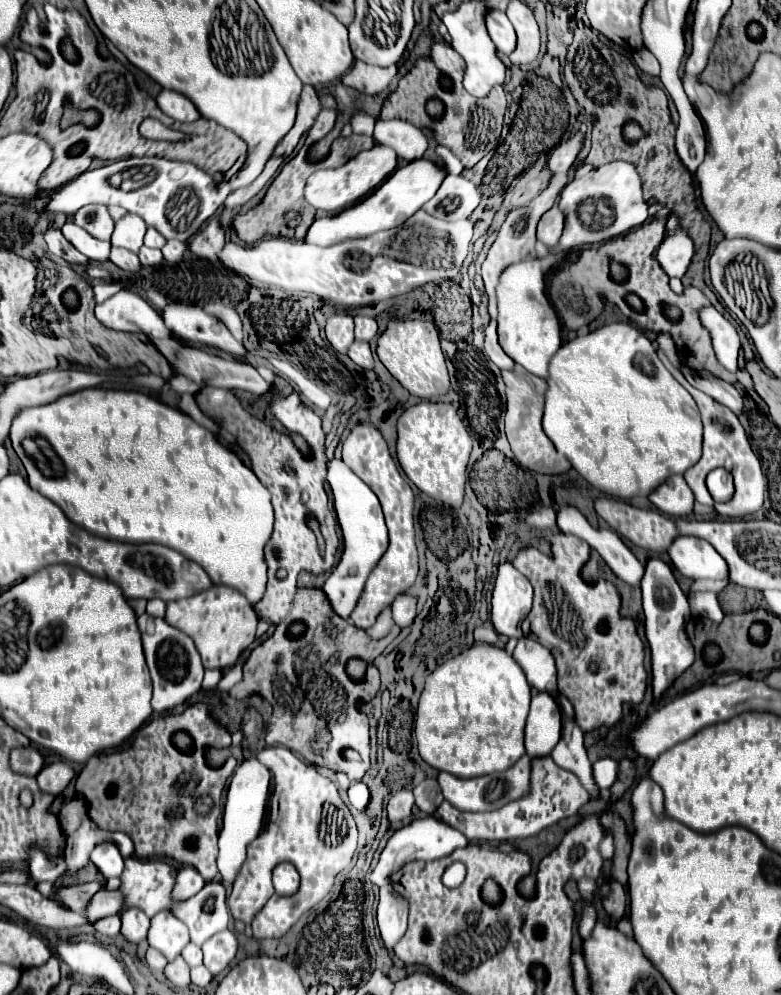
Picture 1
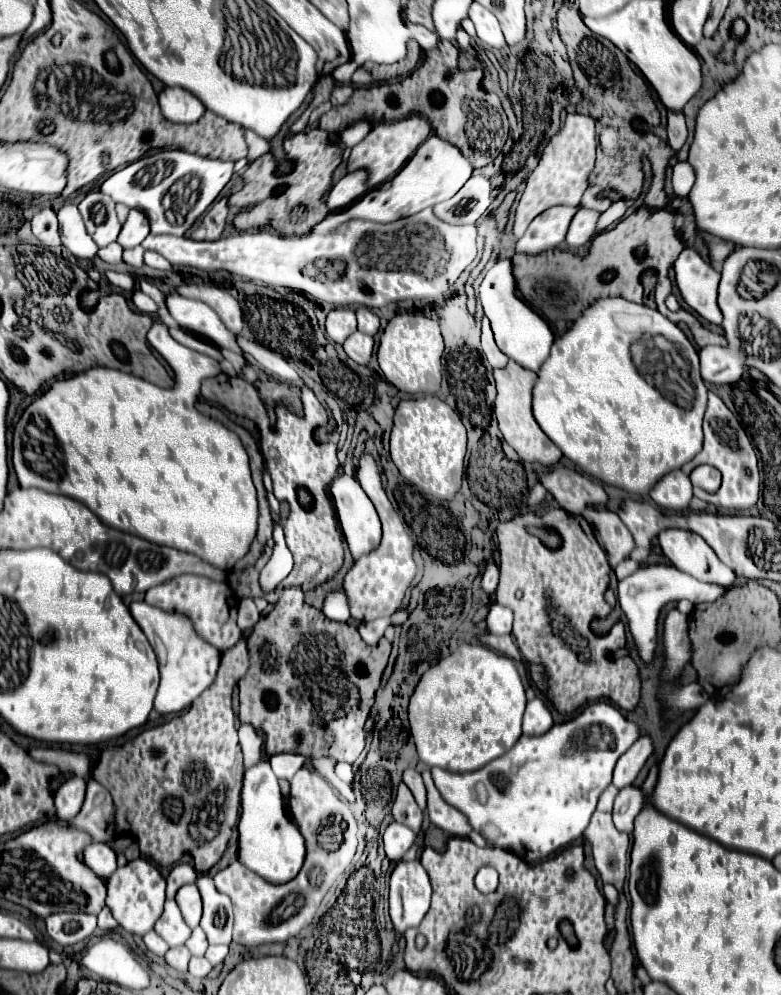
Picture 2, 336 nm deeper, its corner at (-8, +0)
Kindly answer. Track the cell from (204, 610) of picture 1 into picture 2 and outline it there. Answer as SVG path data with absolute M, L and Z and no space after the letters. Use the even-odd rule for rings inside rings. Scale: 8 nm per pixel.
M181 574L177 578L171 578L159 586L153 586L145 592L145 602L153 604L167 612L183 612L187 614L195 630L201 638L205 638L209 644L217 646L221 652L227 650L227 646L233 646L239 642L241 630L237 626L237 596L231 592L227 582L211 580L197 574ZM229 598L233 598L229 602Z

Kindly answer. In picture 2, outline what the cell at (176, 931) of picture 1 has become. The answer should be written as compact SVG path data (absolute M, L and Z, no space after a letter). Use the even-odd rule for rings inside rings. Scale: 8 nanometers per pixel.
M167 900L165 902L165 910L161 914L161 918L155 924L155 932L171 946L183 946L185 940L191 936L191 928L185 924L179 906L175 900Z

